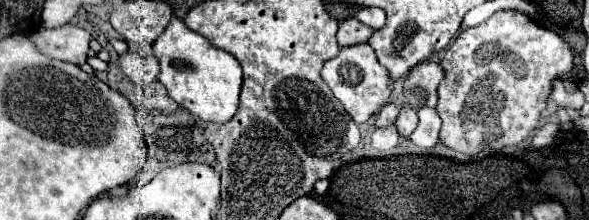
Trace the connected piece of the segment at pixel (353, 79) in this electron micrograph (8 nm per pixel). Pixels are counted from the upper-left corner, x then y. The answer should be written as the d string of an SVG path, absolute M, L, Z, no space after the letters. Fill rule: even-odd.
M369 44L341 48L341 52L335 58L325 62L321 72L323 72L321 78L325 80L325 84L331 88L335 98L345 106L345 110L353 116L353 120L357 124L369 122L381 110L381 106L389 100L391 90L393 90L389 72L379 64L379 60Z

